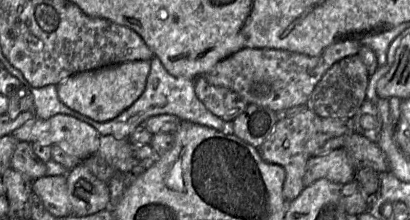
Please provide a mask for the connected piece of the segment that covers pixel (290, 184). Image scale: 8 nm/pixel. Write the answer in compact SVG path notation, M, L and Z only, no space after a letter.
M306 109L285 120L278 121L265 141L258 147L261 158L271 164L284 168L286 172L283 184L283 196L287 202L294 201L305 188L303 176L310 154L307 151L308 140L320 131L321 117L310 109Z

